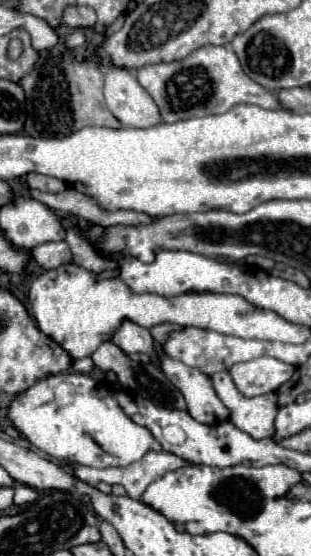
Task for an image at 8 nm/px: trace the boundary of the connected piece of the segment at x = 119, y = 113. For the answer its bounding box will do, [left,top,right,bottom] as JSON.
[104,68,162,128]

